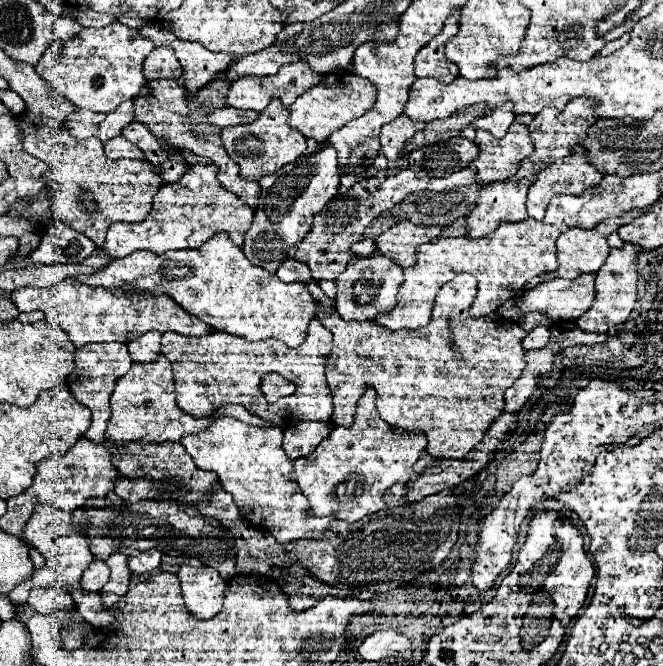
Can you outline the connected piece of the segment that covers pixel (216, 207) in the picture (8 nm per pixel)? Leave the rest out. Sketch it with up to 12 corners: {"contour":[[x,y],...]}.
{"contour":[[214,164],[163,184],[143,222],[117,222],[99,248],[197,248],[227,232],[241,246],[253,208]]}

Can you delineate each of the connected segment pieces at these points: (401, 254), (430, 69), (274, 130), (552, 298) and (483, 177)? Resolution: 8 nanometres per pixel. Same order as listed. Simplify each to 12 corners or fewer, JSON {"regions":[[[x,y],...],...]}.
{"regions":[[[397,224],[375,238],[379,254],[401,268],[415,264],[415,246],[437,226]],[[459,10],[443,30],[417,52],[415,76],[449,84],[457,66],[443,54],[457,34]],[[273,98],[257,120],[221,130],[245,178],[263,178],[307,152]],[[595,274],[553,278],[497,308],[505,320],[541,312],[579,318],[593,302]],[[513,122],[503,138],[477,130],[483,184],[511,178],[533,152],[527,126]]]}

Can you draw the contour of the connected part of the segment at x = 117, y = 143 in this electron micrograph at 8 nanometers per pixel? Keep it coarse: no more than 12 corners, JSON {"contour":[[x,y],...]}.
{"contour":[[123,136],[105,142],[105,156],[145,160],[145,154]]}

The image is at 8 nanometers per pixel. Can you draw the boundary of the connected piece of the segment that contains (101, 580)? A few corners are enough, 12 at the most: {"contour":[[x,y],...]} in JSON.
{"contour":[[91,562],[91,588],[101,592],[109,580],[109,566],[105,562]]}

